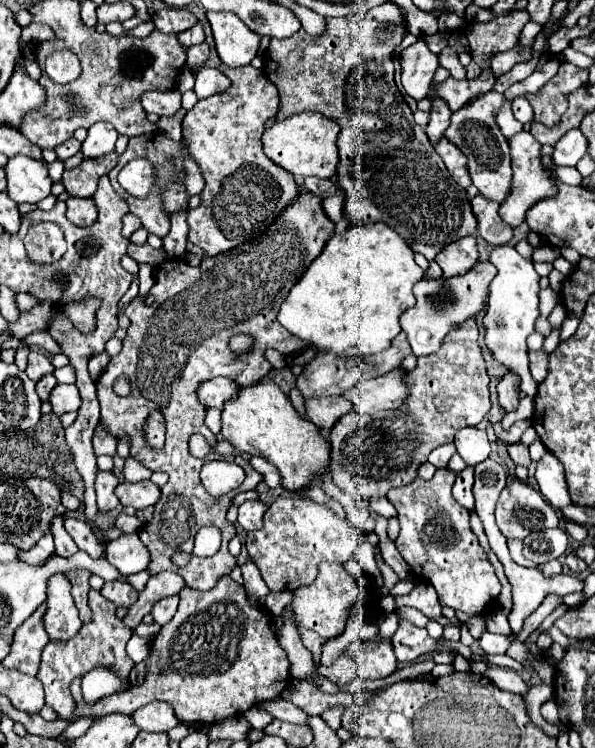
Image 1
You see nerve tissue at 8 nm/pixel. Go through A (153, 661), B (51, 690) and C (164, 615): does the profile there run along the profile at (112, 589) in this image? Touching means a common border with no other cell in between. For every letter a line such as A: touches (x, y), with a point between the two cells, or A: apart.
A: apart
B: touches (107, 599)
C: apart

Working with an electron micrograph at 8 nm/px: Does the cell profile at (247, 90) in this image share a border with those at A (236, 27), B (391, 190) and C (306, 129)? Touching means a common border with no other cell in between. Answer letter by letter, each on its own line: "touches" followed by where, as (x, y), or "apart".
A: touches (236, 66)
B: touches (277, 90)
C: touches (275, 162)

